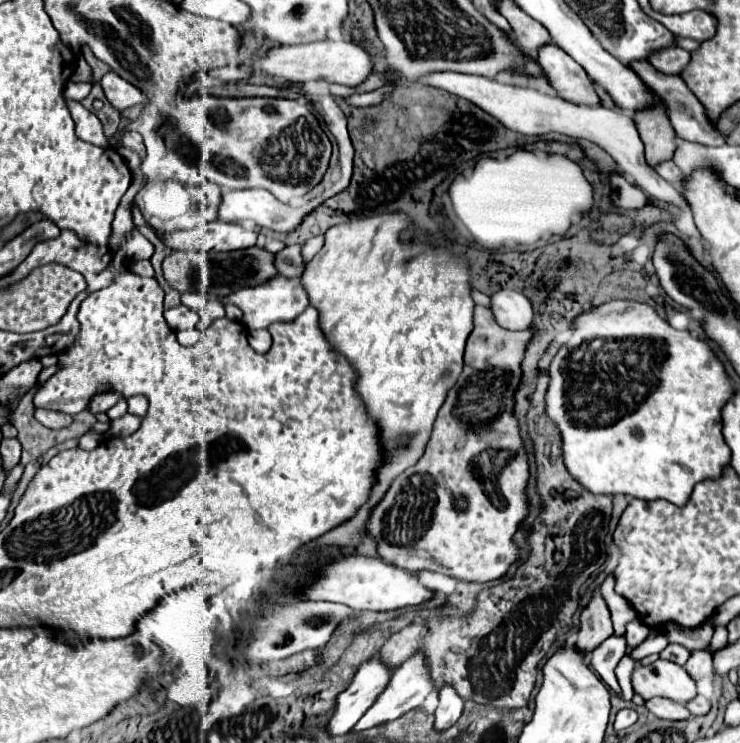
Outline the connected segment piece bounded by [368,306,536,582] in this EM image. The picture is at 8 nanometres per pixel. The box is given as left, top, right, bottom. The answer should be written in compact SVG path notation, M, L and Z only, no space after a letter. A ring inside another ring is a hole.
M476 306L474 330L468 336L464 352L464 372L460 374L456 386L450 388L446 402L438 412L426 452L414 466L394 478L390 490L386 490L382 502L378 502L378 506L374 506L374 514L370 514L370 538L376 542L376 552L384 562L410 572L440 572L462 582L492 582L496 578L504 578L510 566L520 560L520 548L514 544L514 532L510 530L518 530L520 522L528 516L526 484L530 468L528 452L522 438L518 438L520 424L514 416L514 402L510 402L510 398L514 398L514 386L522 380L520 366L534 332L536 330L532 328L522 332L504 330L494 320L490 308ZM476 396L488 396L486 400L490 402L484 402L484 406L482 402L476 404ZM472 418L490 418L490 424L476 426L472 424ZM460 494L468 496L468 510L462 514L454 510L454 498Z

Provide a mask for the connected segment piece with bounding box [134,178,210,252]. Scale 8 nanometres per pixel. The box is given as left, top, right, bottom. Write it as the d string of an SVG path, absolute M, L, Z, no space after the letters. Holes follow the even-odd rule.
M200 178L200 184L182 184L182 182L174 182L174 180L163 180L163 182L147 183L141 190L136 194L134 198L134 204L140 208L144 220L154 226L156 230L170 233L170 248L177 251L195 251L196 246L192 244L192 238L198 234L198 232L206 232L209 222L206 222L206 210L194 210L196 212L196 220L192 220L190 216L190 210L192 210L192 202L190 202L190 194L186 190L186 186L202 186L202 184L208 184L210 180L206 178ZM162 222L162 224L160 224ZM202 223L205 224L202 228Z

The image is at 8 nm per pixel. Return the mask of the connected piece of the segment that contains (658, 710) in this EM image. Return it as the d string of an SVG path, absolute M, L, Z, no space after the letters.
M652 698L650 702L646 702L646 708L662 720L686 720L688 718L686 706L680 706L666 698Z

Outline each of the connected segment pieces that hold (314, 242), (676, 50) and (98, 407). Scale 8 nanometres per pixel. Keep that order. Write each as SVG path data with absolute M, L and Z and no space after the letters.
M322 236L310 238L310 240L304 244L304 248L302 248L302 260L304 260L304 264L308 264L310 258L314 258L314 254L318 254L318 250L320 250L322 246L324 246L324 238L322 238Z
M666 46L652 52L648 60L656 68L660 68L664 74L678 74L690 62L690 52L686 52L680 46Z
M98 394L98 396L94 396L92 398L92 402L90 402L90 412L96 416L96 414L100 414L100 412L108 412L116 402L120 400L120 396L118 394Z

